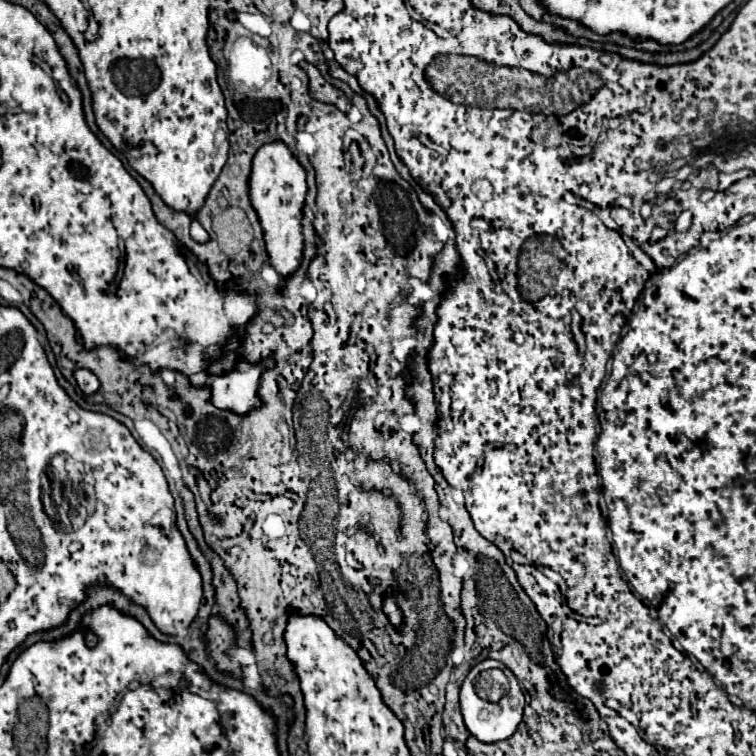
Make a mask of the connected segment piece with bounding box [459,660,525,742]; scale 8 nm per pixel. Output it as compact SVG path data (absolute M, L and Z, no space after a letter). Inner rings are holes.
M483 660L483 662L479 662L477 666L471 668L471 672L467 674L467 678L465 678L463 684L461 684L459 700L461 700L461 714L463 714L463 720L465 720L467 730L469 730L477 740L481 740L481 742L507 740L509 736L513 736L513 732L517 730L517 726L519 726L521 718L523 718L525 698L523 698L523 692L521 692L521 688L519 688L519 682L517 682L515 674L513 674L505 664L501 664L501 662L497 662L497 660ZM489 668L499 668L499 670L503 670L505 676L507 676L509 682L511 682L511 690L503 696L503 700L499 700L499 702L495 702L495 704L493 704L493 702L487 702L487 700L481 700L481 698L475 694L475 690L473 690L473 680L475 680L475 676L477 676L479 672L483 672L483 670L489 670Z

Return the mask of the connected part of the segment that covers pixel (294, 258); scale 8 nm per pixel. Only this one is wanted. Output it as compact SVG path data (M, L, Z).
M269 142L263 144L251 162L251 174L249 174L249 202L253 210L257 212L265 250L267 250L267 262L275 272L283 278L289 278L295 274L303 262L303 206L307 198L307 172L299 164L299 160L291 154L285 142Z

